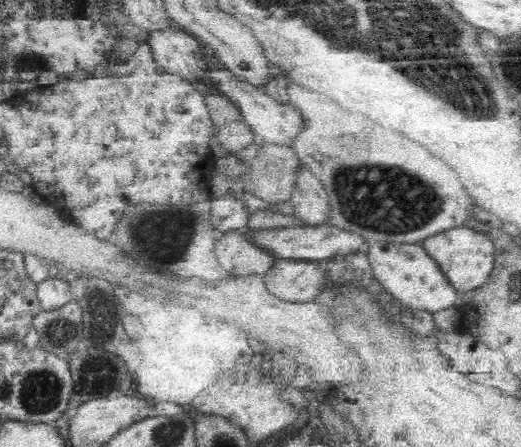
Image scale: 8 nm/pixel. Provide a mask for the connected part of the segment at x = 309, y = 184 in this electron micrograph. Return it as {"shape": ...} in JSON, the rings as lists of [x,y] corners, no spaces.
{"shape":[[[306,165],[295,180],[294,189],[288,202],[289,213],[296,214],[303,225],[325,224],[330,202],[323,184]]]}

